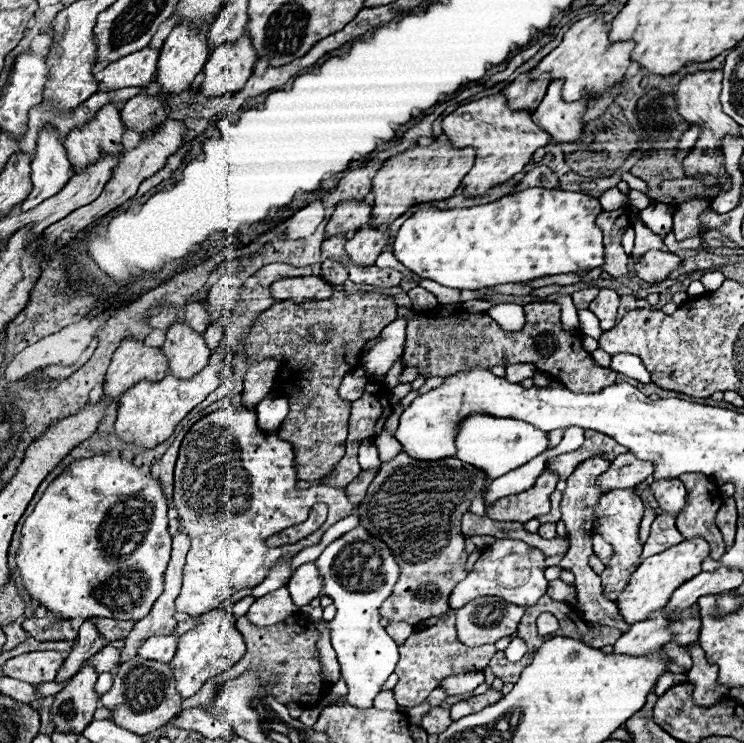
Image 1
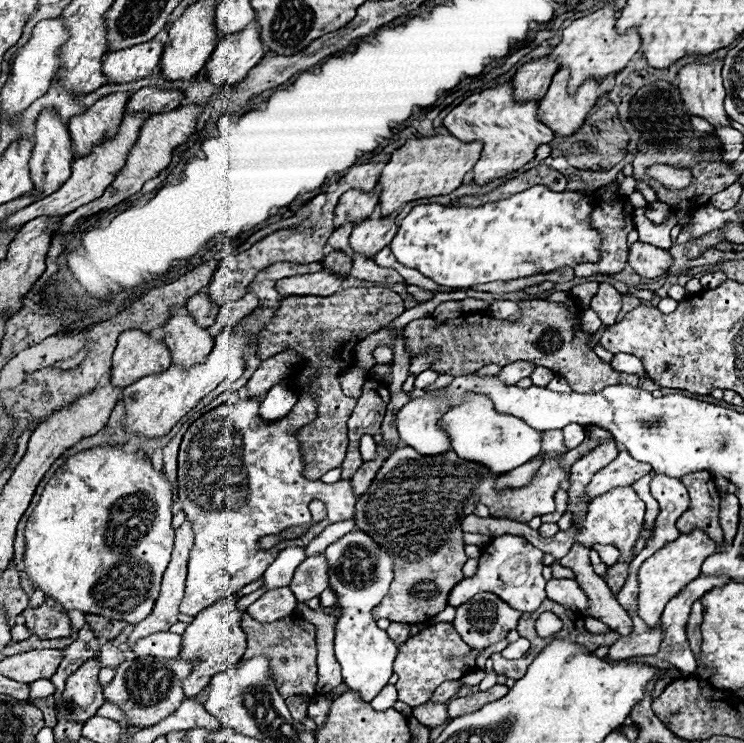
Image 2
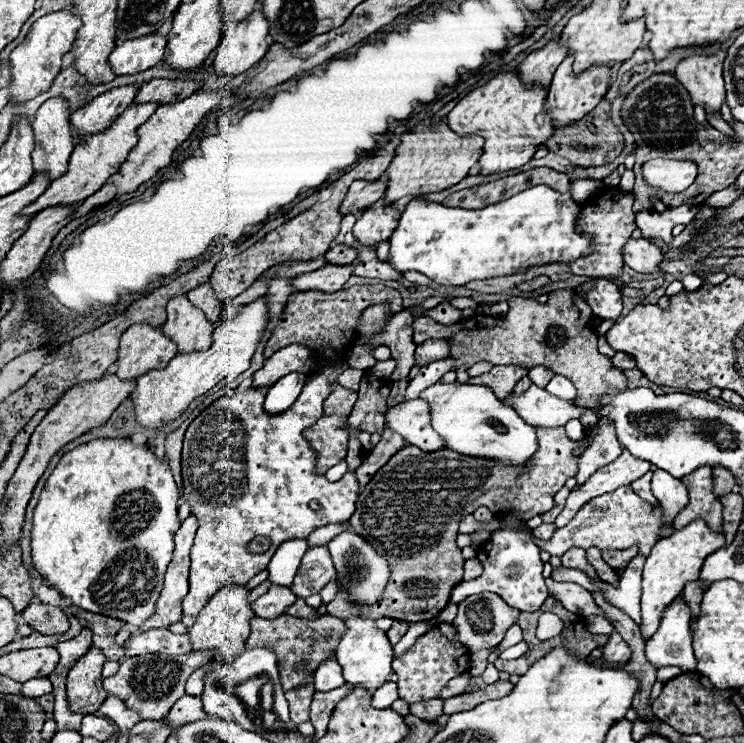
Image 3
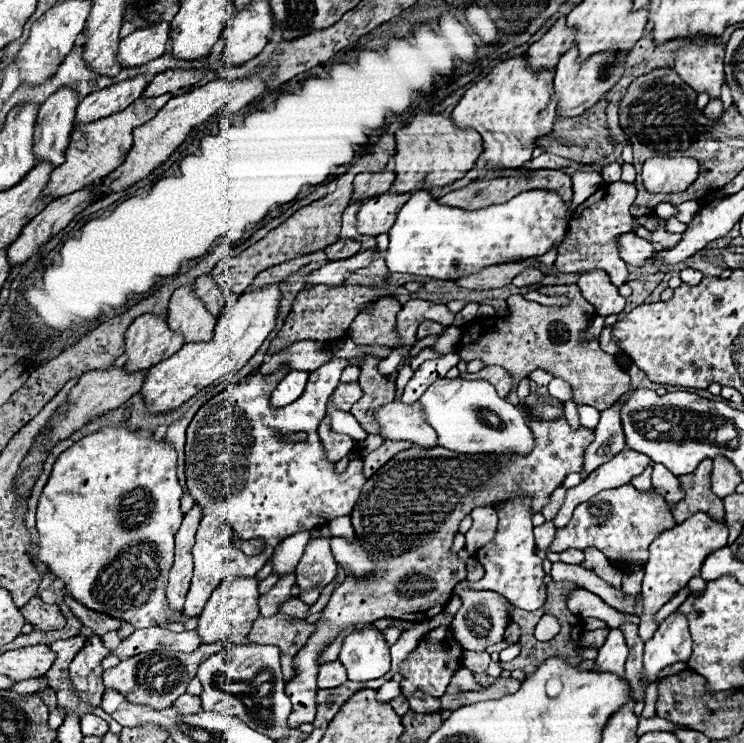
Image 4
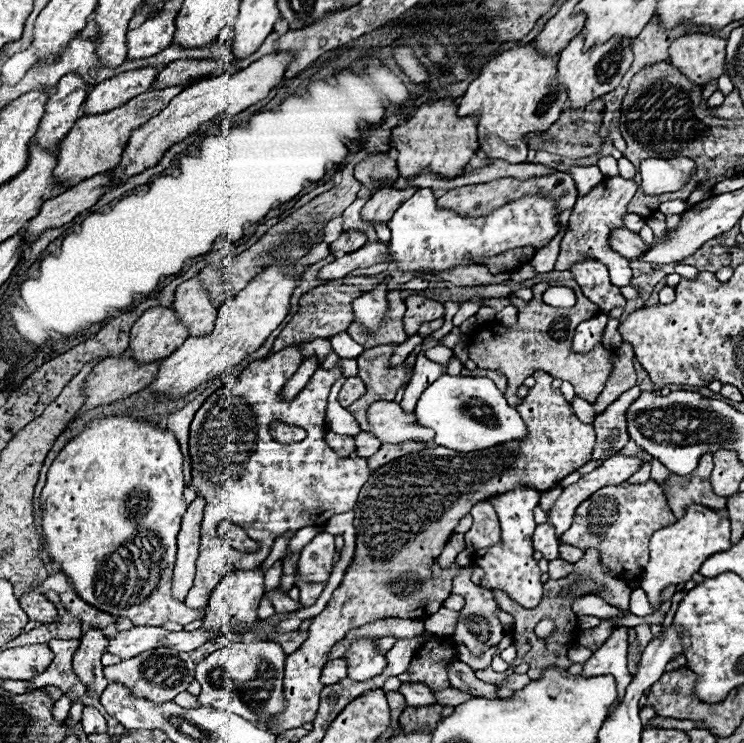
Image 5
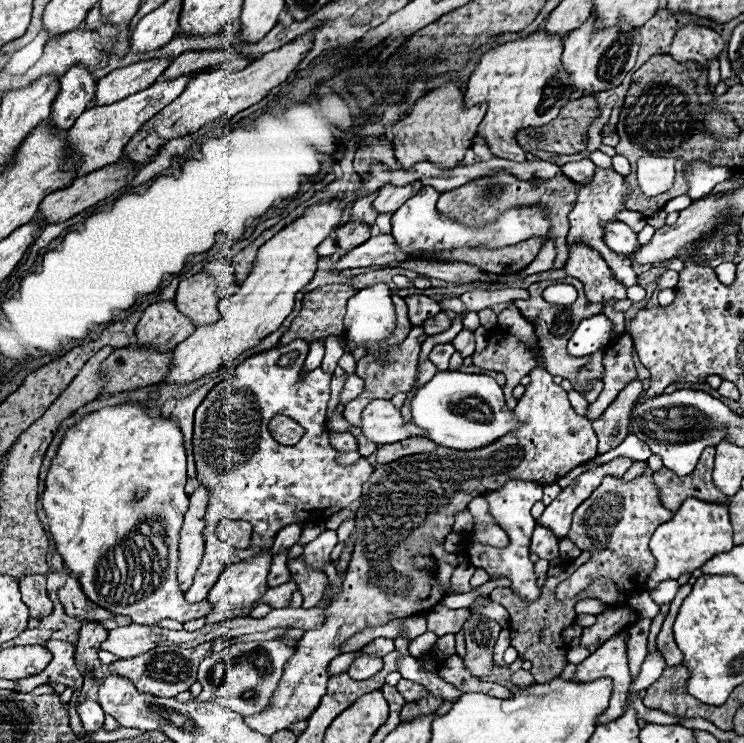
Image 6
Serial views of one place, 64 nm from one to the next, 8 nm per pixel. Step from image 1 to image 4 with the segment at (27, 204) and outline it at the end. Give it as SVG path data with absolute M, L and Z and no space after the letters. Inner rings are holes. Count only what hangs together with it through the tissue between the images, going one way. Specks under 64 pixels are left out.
M60 88L40 106L34 124L34 158L38 162L46 160L52 168L62 166L64 152L70 144L78 102L78 94L70 88Z

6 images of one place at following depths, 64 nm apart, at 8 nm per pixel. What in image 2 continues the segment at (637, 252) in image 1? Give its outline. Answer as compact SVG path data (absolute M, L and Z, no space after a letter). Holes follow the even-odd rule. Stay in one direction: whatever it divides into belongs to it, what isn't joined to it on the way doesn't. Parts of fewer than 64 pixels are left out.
M636 210L634 212L634 226L638 230L638 240L640 242L646 242L646 244L652 244L652 246L662 246L662 248L670 248L670 230L676 226L678 222L678 216L672 212L670 218L660 224L660 226L654 226L646 216L644 216L644 210Z

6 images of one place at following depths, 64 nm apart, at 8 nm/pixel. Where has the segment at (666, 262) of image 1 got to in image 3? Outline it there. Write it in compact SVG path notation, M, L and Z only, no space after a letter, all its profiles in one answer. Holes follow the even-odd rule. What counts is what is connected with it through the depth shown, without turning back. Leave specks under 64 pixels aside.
M628 240L624 246L624 262L640 274L658 272L664 262L664 252L650 240Z

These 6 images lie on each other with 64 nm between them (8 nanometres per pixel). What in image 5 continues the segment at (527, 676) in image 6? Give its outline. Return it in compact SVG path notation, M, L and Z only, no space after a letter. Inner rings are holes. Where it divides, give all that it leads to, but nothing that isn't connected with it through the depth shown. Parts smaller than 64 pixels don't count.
M512 674L512 676L508 676L502 684L498 684L498 698L506 698L508 694L514 694L526 682L530 682L530 678L526 674Z

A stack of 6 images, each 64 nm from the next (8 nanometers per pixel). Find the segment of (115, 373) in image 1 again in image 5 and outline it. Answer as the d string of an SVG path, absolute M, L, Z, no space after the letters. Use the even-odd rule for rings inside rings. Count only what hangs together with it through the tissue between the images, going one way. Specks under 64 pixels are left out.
M150 308L130 328L130 356L138 364L150 364L154 360L170 356L170 352L174 352L186 338L188 330L178 322L172 308Z

